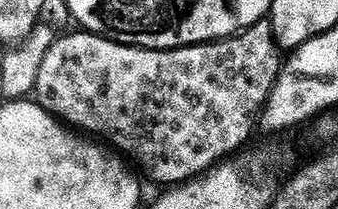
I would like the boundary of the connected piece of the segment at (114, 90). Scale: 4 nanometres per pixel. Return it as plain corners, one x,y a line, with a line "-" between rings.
267,19
234,37
203,45
192,43
184,49
141,49
99,37
103,35
95,31
74,32
68,37
60,36
49,47
37,72
34,100
70,128
106,143
128,162
136,161
138,172
163,185
159,187
184,184
242,150
239,148
250,139
251,128
256,128
259,115
267,106
285,60

